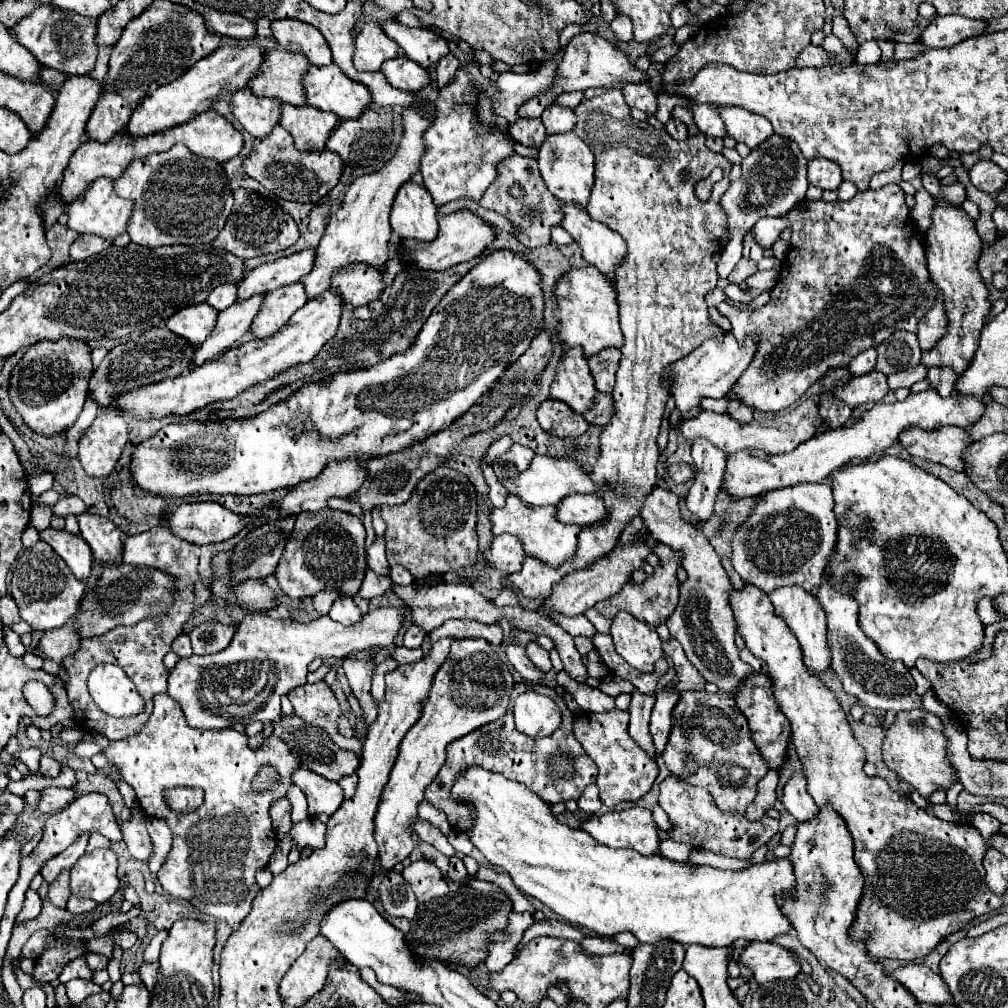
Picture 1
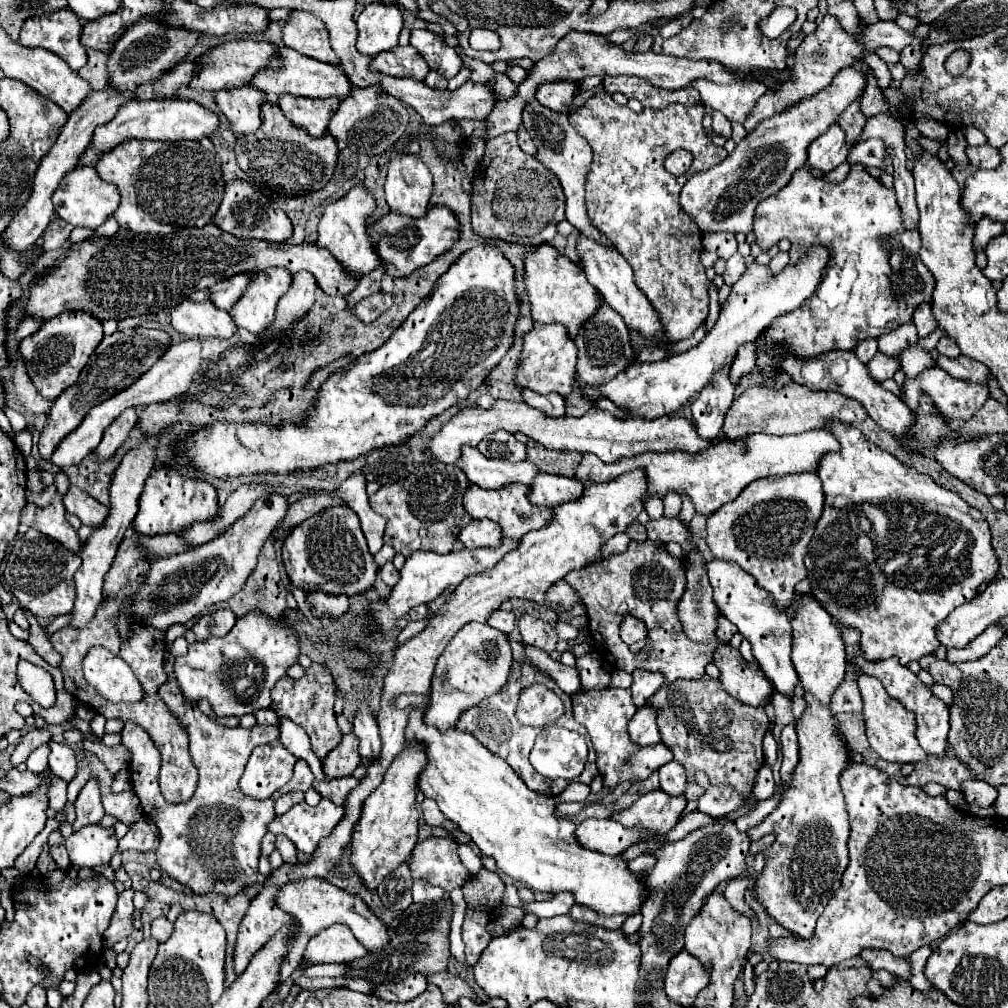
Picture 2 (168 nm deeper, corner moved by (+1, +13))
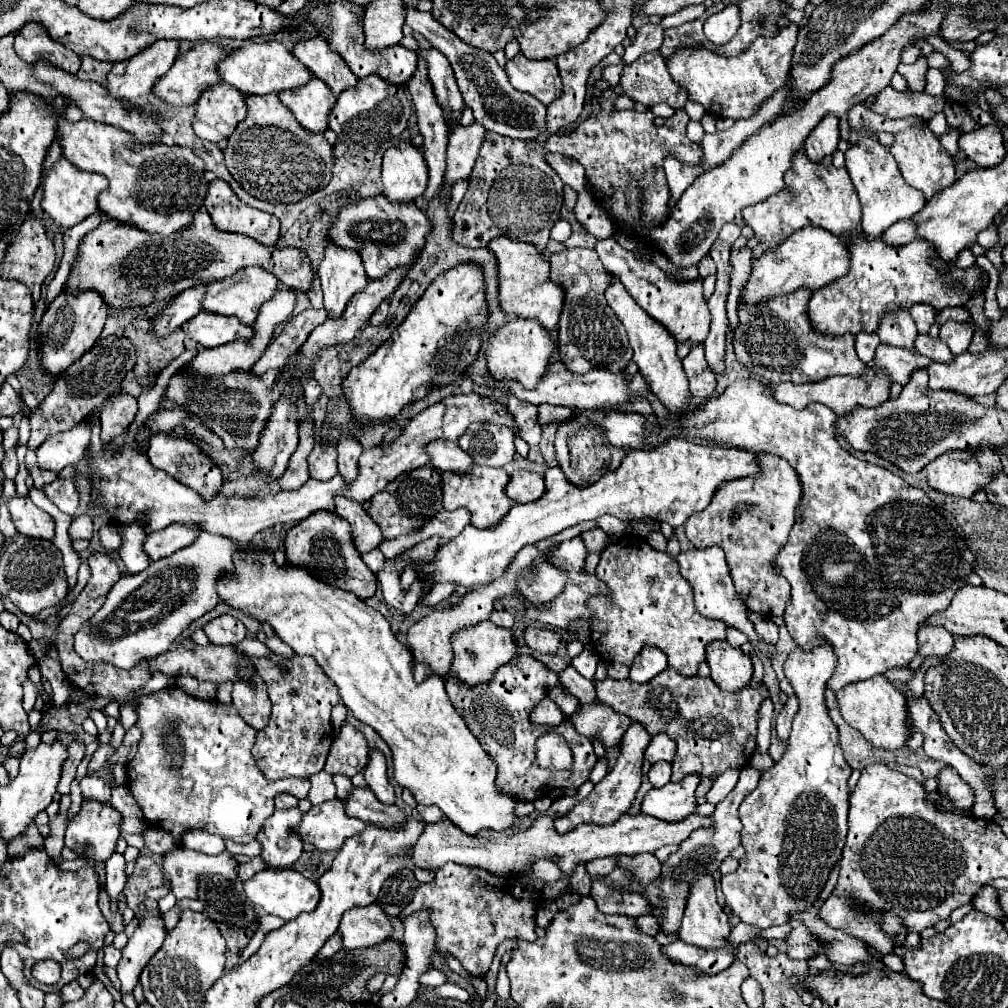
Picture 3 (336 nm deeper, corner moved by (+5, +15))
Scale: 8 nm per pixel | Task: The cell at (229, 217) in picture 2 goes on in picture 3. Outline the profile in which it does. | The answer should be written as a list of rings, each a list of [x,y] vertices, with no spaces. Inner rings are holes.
[[[219,178],[209,184],[203,206],[213,218],[213,224],[225,232],[251,236],[265,246],[273,246],[279,238],[279,220],[267,212],[243,204],[233,194],[229,184]]]

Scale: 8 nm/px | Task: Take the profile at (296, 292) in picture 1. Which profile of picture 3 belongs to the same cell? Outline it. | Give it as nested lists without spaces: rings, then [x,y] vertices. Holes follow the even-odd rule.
[[[245,268],[245,272],[237,272],[237,276],[231,276],[229,280],[217,280],[207,284],[201,310],[215,312],[221,316],[235,316],[243,324],[253,324],[261,304],[275,294],[277,286],[279,286],[279,280],[273,274],[261,272],[261,268]]]

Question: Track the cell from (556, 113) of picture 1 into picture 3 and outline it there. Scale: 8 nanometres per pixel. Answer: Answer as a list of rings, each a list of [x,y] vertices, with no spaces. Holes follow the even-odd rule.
[[[523,54],[507,60],[505,66],[513,88],[519,92],[529,92],[541,104],[551,104],[561,96],[561,76],[553,60],[529,60]]]

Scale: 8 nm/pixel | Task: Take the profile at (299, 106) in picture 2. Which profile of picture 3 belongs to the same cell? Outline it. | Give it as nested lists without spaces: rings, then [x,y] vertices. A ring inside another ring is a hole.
[[[311,78],[309,84],[293,90],[279,92],[283,104],[293,112],[297,122],[309,132],[325,132],[327,116],[337,100],[329,86],[319,78]]]

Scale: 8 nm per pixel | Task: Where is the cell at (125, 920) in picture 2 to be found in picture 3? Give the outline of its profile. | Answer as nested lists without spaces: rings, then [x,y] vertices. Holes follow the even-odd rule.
[[[113,854],[107,862],[107,882],[105,882],[105,890],[109,894],[109,898],[117,898],[125,886],[125,858],[123,854]]]

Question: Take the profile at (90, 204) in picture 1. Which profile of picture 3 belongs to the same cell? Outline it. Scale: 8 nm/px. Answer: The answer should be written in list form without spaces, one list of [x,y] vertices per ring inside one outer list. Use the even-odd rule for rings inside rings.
[[[59,158],[45,174],[43,178],[43,200],[41,208],[45,214],[63,228],[71,228],[79,222],[83,222],[87,216],[97,212],[97,196],[107,188],[107,180],[101,174],[79,170],[77,166],[69,164],[65,158]]]

